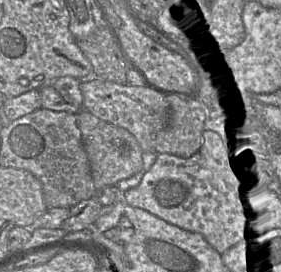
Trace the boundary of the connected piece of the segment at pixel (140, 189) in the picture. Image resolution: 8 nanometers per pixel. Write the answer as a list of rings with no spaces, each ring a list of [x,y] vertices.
[[[210,126],[204,131],[201,148],[189,158],[157,154],[156,162],[143,175],[140,184],[123,193],[123,200],[127,205],[144,209],[169,224],[201,234],[221,255],[250,235],[257,214],[255,184],[230,150],[225,130],[218,126]]]

